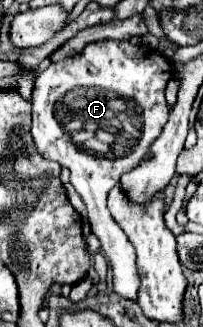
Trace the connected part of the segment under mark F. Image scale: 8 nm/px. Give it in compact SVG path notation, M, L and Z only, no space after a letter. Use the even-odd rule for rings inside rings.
M105 39L97 43L87 43L81 53L51 63L43 73L37 75L33 87L31 135L35 147L43 157L49 157L51 161L57 161L63 167L71 169L71 183L87 205L93 235L97 235L97 239L101 241L101 249L113 267L115 293L125 299L137 299L139 279L135 267L135 249L125 237L123 229L109 215L107 195L119 183L121 175L129 173L129 169L133 169L133 165L137 165L137 161L141 161L145 153L149 153L149 145L153 145L153 141L161 135L161 129L165 127L169 117L165 85L171 75L173 65L165 61L159 51L145 51L143 47L135 47L127 41ZM67 93L71 93L71 99L63 99Z

